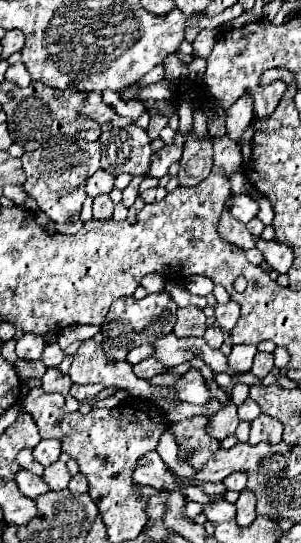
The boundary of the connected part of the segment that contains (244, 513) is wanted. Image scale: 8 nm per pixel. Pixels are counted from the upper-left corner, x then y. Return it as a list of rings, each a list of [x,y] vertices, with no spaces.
[[[243,490],[239,500],[235,502],[237,506],[237,522],[241,526],[249,526],[255,520],[255,496],[251,490]]]

